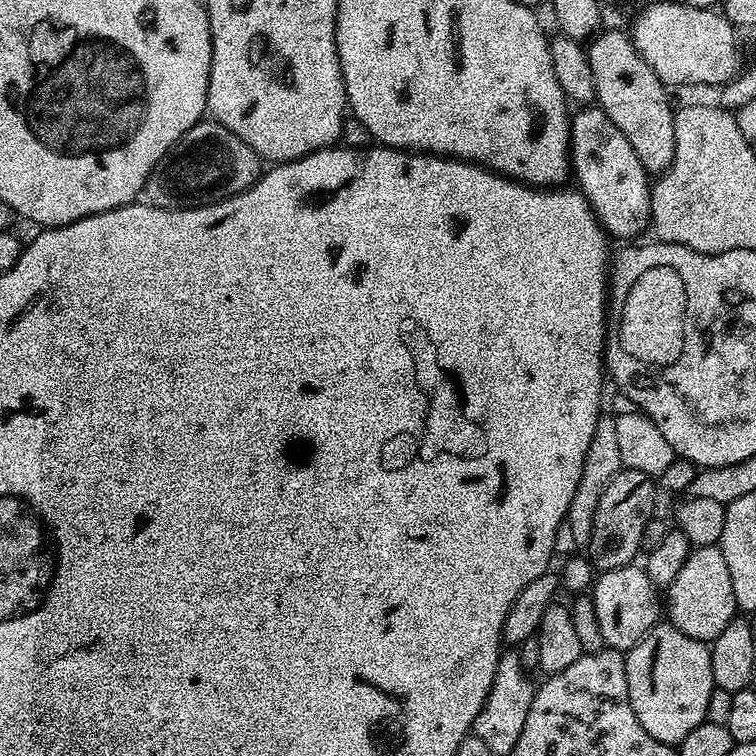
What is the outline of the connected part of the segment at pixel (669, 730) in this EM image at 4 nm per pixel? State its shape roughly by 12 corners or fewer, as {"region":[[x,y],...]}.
{"region":[[657,622],[626,652],[642,730],[678,746],[708,719],[712,649]]}

